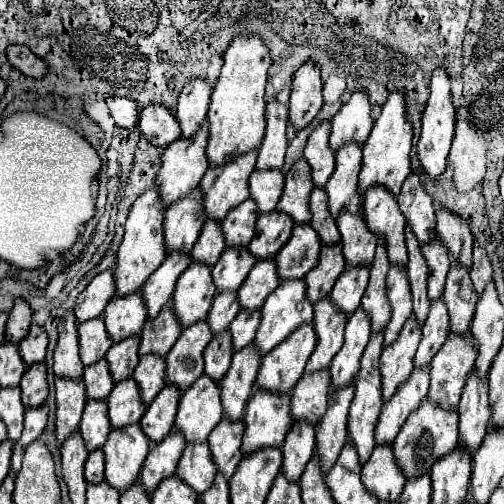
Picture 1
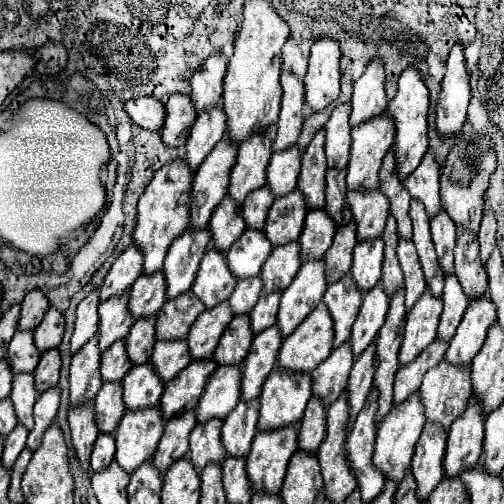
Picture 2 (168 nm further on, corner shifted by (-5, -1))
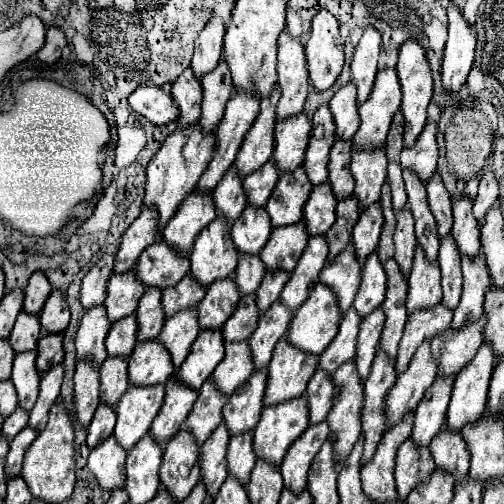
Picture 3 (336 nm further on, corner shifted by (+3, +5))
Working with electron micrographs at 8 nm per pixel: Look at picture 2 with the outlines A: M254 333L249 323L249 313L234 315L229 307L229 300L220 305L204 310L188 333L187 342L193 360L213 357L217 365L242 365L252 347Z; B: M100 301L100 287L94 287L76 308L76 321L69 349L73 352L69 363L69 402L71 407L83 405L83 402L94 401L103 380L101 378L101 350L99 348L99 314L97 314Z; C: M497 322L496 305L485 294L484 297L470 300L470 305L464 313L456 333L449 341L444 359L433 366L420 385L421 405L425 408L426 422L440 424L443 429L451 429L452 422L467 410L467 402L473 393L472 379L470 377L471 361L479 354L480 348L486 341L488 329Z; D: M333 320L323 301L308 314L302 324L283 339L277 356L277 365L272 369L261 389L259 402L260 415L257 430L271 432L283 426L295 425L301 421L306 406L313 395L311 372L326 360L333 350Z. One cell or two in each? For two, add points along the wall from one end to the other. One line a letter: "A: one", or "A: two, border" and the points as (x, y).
A: two, border (235, 315), (220, 334), (218, 343), (212, 352), (213, 356)
B: two, border (97, 333), (92, 335), (73, 353)
C: two, border (444, 360), (453, 364), (469, 364)
D: two, border (277, 366), (291, 371), (303, 370), (310, 372)

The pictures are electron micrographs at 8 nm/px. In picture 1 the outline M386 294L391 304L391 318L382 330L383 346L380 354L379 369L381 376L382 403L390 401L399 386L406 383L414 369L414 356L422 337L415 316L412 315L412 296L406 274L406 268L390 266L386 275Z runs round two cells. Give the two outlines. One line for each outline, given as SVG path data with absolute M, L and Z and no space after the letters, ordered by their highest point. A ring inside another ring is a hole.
M390 266L386 275L386 294L391 304L391 318L382 330L382 348L392 345L397 340L403 325L412 314L412 296L406 268Z
M411 314L399 337L385 348L382 348L379 360L381 376L382 403L390 401L399 386L406 383L414 369L414 356L422 337L415 316Z

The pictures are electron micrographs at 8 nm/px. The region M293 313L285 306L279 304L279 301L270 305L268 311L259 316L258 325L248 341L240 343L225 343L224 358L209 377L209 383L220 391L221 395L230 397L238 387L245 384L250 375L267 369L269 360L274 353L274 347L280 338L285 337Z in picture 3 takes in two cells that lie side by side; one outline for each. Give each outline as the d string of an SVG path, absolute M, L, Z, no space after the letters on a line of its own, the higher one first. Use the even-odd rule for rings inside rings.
M279 301L259 316L256 330L248 340L254 373L267 369L274 347L280 338L285 337L292 317L292 311L279 304Z
M248 341L225 343L224 358L209 377L209 383L212 383L221 395L230 397L253 374Z

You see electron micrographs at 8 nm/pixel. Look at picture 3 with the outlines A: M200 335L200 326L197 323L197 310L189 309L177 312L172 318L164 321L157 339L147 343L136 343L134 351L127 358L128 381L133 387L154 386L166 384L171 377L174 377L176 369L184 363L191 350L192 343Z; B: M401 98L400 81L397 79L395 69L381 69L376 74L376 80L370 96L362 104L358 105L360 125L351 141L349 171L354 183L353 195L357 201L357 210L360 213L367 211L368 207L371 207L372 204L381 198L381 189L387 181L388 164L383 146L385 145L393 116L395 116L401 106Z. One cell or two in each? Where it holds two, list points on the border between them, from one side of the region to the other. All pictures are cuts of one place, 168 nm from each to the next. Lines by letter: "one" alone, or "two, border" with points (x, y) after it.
A: two, border (157, 339), (156, 341), (168, 353), (168, 357), (175, 370)
B: two, border (383, 147), (379, 147), (376, 150), (360, 150), (351, 155)

